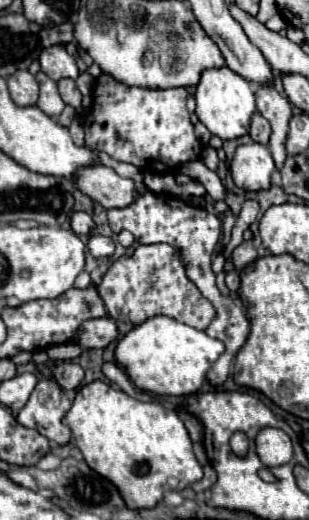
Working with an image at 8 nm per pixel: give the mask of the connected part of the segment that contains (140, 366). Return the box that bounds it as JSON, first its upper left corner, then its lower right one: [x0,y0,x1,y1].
[114,316,224,396]

